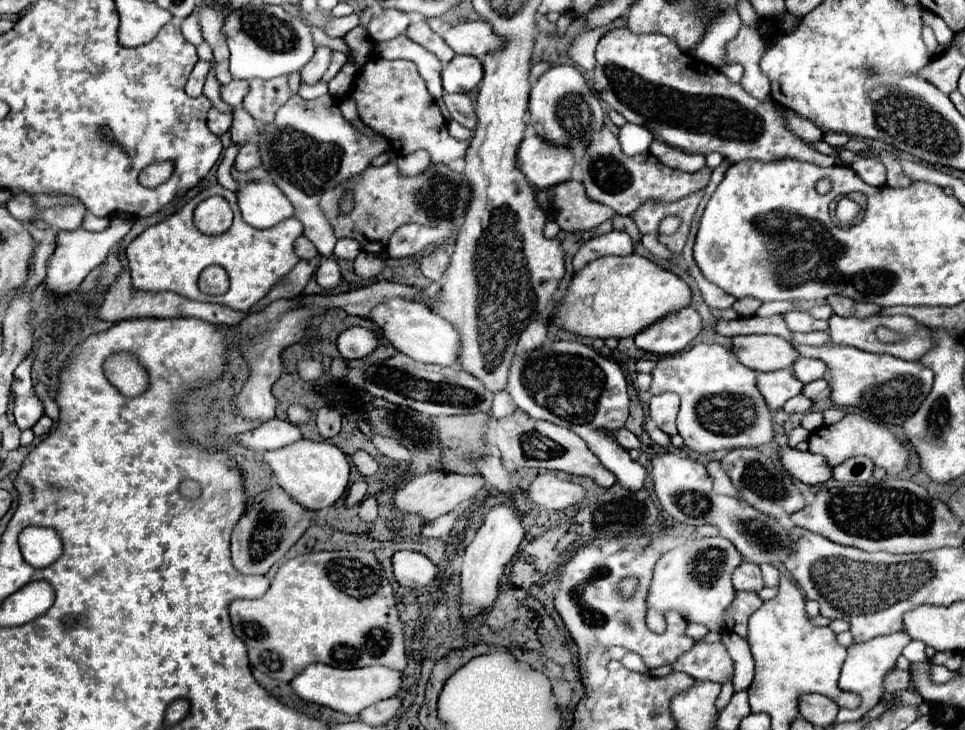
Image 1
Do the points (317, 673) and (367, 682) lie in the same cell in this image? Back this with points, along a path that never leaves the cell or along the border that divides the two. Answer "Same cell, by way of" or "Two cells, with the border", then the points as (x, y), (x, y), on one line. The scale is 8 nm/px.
Same cell, by way of (344, 675)

